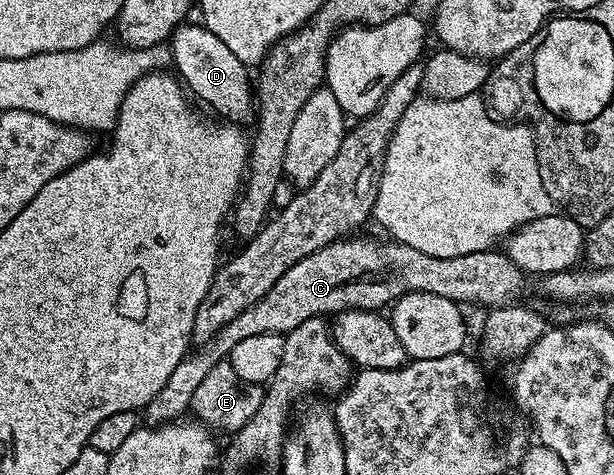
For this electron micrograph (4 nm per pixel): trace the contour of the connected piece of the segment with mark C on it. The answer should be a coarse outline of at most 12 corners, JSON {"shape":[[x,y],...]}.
{"shape":[[347,235],[187,352],[146,404],[179,420],[248,335],[285,335],[405,293],[509,305],[528,280],[502,251],[440,259]]}

